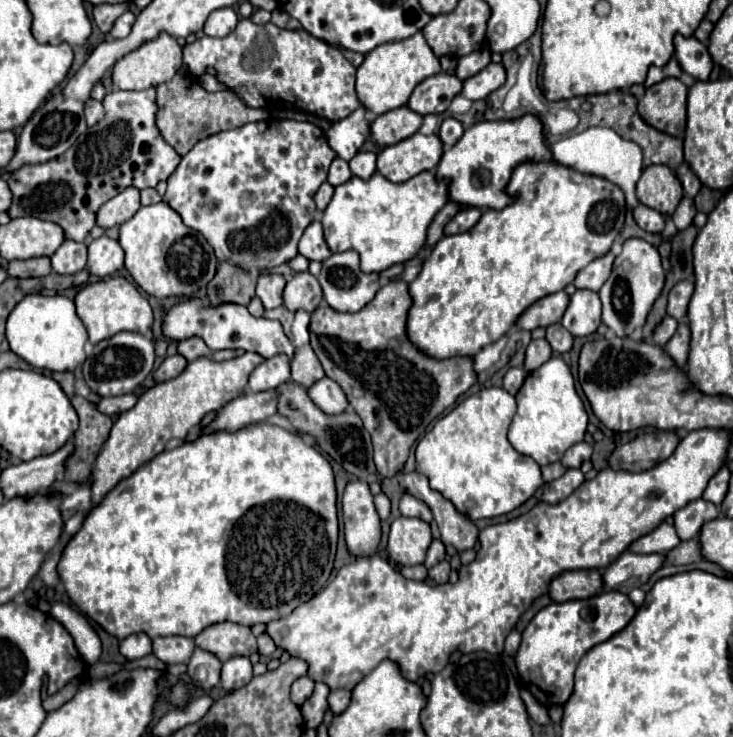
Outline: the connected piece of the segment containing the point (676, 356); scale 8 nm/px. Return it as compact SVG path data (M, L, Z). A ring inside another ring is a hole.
M679 323L677 333L671 337L671 341L665 345L665 351L671 355L671 359L675 361L677 367L685 367L687 363L687 353L689 353L689 325L687 323Z

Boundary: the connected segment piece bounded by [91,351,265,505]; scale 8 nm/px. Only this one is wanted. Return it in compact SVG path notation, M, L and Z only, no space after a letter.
M243 353L241 357L215 363L209 357L195 359L187 365L187 369L171 379L157 383L149 391L145 391L137 405L125 413L119 415L115 421L103 449L99 451L93 471L91 471L91 499L93 505L99 505L103 497L121 481L127 479L135 469L139 469L143 463L151 461L155 455L167 449L173 441L183 441L187 437L187 431L199 421L211 413L221 409L227 401L239 397L247 385L249 373L263 363L265 359L259 353Z

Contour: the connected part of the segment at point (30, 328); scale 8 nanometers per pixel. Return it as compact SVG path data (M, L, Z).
M27 295L7 319L7 341L13 353L37 369L73 371L85 361L87 331L71 299L61 295Z

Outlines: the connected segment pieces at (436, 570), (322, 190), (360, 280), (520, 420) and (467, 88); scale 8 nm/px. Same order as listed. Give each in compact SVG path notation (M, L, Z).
M441 561L441 563L437 563L433 569L429 569L429 577L431 577L435 583L447 583L447 581L449 581L449 573L451 573L449 561Z
M323 183L323 185L317 189L317 193L315 193L315 203L317 203L317 209L321 209L321 211L323 211L323 209L329 205L331 197L333 197L333 187L331 187L329 183Z
M355 251L335 253L323 261L323 269L319 273L319 283L325 295L325 301L331 309L339 313L357 313L361 311L379 291L379 275L377 273L363 273L359 269L359 255Z
M551 357L547 363L543 363L539 369L531 371L527 375L527 381L523 383L523 387L517 393L517 413L511 421L509 427L509 443L523 455L533 457L539 465L549 465L555 461L561 461L563 453L585 439L587 433L587 425L589 425L589 415L585 411L585 405L581 401L581 397L575 391L575 381L573 375L567 367L567 363L561 357Z
M489 63L483 71L479 71L475 77L469 77L463 83L461 95L471 99L471 101L485 99L489 93L499 89L505 83L505 79L507 79L507 73L505 73L503 65L501 63Z

